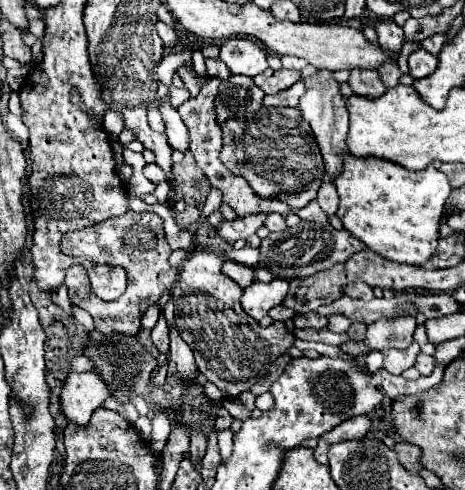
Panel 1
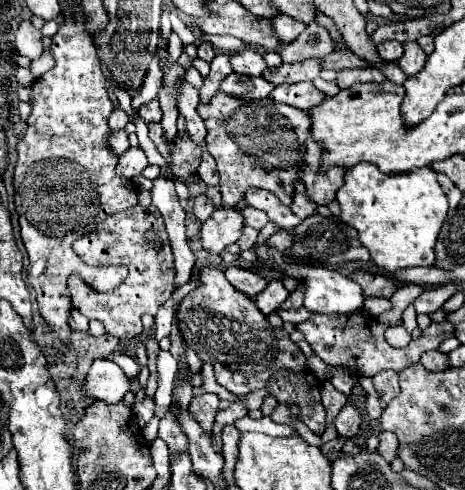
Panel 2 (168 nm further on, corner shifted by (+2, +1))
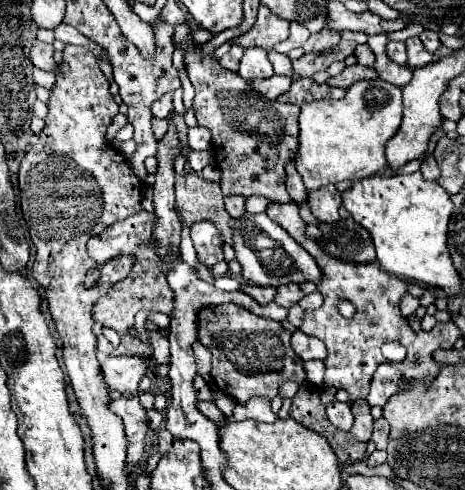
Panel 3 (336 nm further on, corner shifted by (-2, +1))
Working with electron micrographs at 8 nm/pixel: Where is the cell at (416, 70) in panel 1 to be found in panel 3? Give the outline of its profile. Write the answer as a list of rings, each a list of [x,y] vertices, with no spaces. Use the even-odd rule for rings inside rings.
[[[410,37],[404,43],[406,43],[406,51],[408,51],[408,63],[406,65],[410,69],[418,69],[418,67],[424,67],[430,61],[434,61],[434,55],[430,55],[424,49],[424,45],[422,45],[422,41],[418,37]]]

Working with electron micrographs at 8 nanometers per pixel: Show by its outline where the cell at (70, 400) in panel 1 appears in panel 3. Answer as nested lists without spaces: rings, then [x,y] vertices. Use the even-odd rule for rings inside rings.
[[[108,357],[100,369],[110,391],[136,395],[140,377],[146,375],[146,361],[140,357]]]

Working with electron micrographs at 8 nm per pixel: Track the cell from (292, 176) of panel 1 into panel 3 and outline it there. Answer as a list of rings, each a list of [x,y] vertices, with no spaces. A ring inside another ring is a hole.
[[[180,25],[174,31],[176,43],[180,47],[186,49],[186,67],[188,67],[188,77],[190,83],[196,89],[196,99],[194,99],[194,111],[196,111],[196,119],[198,125],[210,129],[212,133],[212,145],[214,145],[214,155],[216,155],[216,167],[222,173],[222,181],[220,181],[220,189],[224,197],[230,195],[242,195],[242,197],[252,197],[252,195],[262,195],[270,201],[278,201],[278,203],[290,203],[290,195],[284,187],[284,179],[286,179],[286,163],[292,163],[296,159],[296,149],[298,149],[298,113],[300,107],[290,105],[290,103],[280,103],[280,101],[270,101],[266,97],[260,97],[256,93],[246,93],[244,91],[244,79],[240,79],[238,73],[232,73],[228,69],[222,69],[220,63],[214,57],[198,57],[194,55],[194,47],[196,43],[190,39],[190,27],[188,25]]]

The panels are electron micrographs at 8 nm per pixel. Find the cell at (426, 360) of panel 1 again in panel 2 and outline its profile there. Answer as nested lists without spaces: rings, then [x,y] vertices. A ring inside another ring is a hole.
[[[428,351],[428,353],[424,353],[420,363],[432,371],[444,371],[444,369],[448,369],[448,355],[444,355],[440,351]]]

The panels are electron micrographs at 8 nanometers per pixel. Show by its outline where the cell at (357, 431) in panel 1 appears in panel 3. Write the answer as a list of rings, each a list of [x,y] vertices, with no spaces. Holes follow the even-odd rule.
[[[332,401],[332,403],[326,407],[326,417],[328,417],[328,421],[330,421],[336,429],[342,429],[342,431],[350,431],[350,427],[352,427],[352,423],[354,423],[350,405],[348,405],[348,403],[340,403],[340,401]]]

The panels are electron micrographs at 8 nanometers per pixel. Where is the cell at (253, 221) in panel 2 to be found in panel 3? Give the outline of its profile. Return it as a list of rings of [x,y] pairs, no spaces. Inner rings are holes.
[[[226,197],[224,203],[226,203],[226,211],[228,211],[234,219],[244,217],[244,213],[246,213],[246,209],[244,209],[244,197]]]

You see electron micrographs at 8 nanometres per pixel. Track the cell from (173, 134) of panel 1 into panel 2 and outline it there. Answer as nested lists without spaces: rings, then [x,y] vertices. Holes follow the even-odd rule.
[[[158,55],[152,57],[154,61],[150,61],[150,69],[148,69],[148,75],[144,79],[144,85],[140,89],[140,93],[132,99],[132,109],[136,111],[136,103],[146,103],[146,101],[152,101],[158,97],[158,91],[162,87],[162,69],[160,69],[160,63],[158,63]]]

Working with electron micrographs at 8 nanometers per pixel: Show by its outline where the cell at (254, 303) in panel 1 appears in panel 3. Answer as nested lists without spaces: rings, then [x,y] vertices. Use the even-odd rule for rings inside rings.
[[[280,285],[276,291],[274,301],[282,307],[292,307],[296,305],[300,299],[304,297],[304,293],[298,289],[298,285]]]

